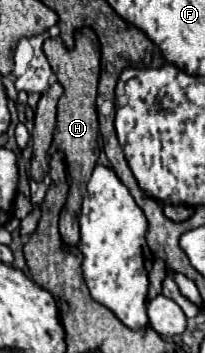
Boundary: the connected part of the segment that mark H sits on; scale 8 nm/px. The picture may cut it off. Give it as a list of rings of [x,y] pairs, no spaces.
[[[81,28],[75,32],[75,48],[67,50],[61,40],[49,38],[43,44],[43,52],[57,76],[57,80],[63,86],[63,96],[59,98],[59,108],[57,108],[57,132],[55,140],[49,149],[49,156],[58,150],[65,154],[67,160],[67,170],[71,176],[71,188],[69,188],[69,198],[65,204],[65,210],[73,216],[61,216],[59,218],[59,232],[61,238],[67,246],[77,246],[79,244],[79,224],[77,224],[77,214],[81,208],[81,200],[85,196],[85,186],[87,180],[95,168],[95,162],[99,158],[99,123],[96,108],[96,98],[98,82],[100,77],[101,46],[91,28]]]

